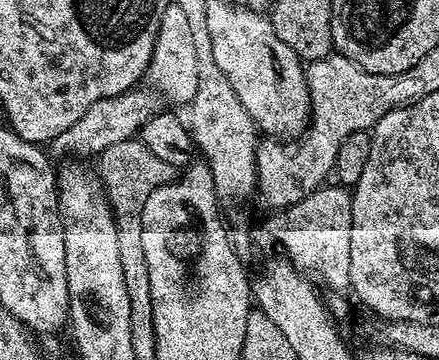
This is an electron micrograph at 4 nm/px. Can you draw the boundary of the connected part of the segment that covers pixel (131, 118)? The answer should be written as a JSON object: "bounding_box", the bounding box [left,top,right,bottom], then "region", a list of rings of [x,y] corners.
{"bounding_box":[49,88,159,156],"region":[[[144,88],[125,90],[122,94],[108,96],[104,100],[96,100],[96,104],[92,104],[92,108],[88,108],[88,112],[84,112],[84,116],[80,116],[80,120],[76,120],[76,124],[72,124],[72,128],[60,132],[60,136],[56,136],[50,141],[49,153],[51,155],[66,154],[62,156],[102,154],[108,148],[112,148],[112,144],[120,144],[124,140],[134,138],[141,131],[142,125],[159,109],[157,101],[159,102],[159,99]]]}

